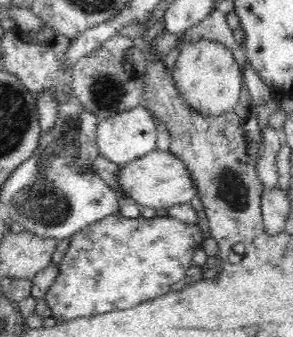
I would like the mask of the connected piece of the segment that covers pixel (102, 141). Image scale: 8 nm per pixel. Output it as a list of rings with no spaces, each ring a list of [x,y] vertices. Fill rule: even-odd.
[[[139,105],[129,109],[129,111],[121,111],[113,117],[99,121],[96,131],[96,147],[99,149],[99,154],[120,169],[131,164],[131,161],[147,156],[157,150],[158,132],[155,123],[156,119],[146,109],[145,105]]]

